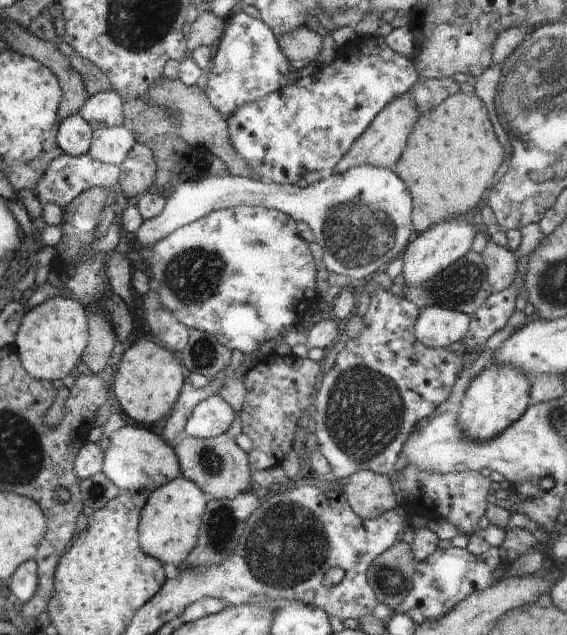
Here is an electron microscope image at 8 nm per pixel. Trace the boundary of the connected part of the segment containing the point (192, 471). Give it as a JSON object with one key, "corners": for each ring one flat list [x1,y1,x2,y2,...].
{"corners":[[235,415,229,430,221,436,201,440,187,436,175,448,179,460,180,474,194,482,206,495,213,499,235,498,238,494,254,489,248,456,236,443,236,437,242,433,241,417]]}

